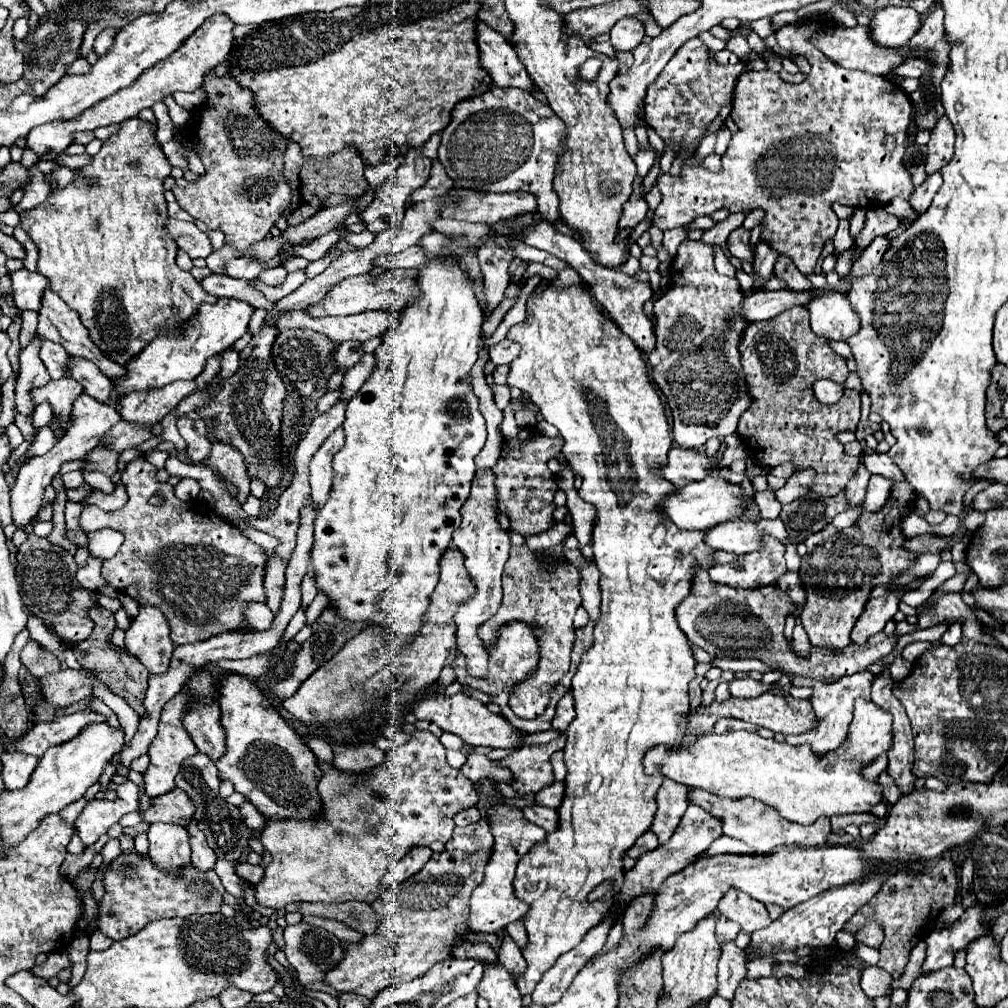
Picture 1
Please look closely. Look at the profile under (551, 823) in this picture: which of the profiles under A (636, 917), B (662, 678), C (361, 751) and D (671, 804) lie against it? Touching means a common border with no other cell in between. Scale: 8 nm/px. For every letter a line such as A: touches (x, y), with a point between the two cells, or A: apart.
A: apart
B: touches (557, 822)
C: apart
D: apart

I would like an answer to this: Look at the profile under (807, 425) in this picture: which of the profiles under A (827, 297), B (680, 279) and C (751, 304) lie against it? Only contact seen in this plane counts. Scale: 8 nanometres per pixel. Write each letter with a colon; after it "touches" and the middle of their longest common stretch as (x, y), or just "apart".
A: touches (811, 327)
B: touches (743, 379)
C: touches (776, 314)

